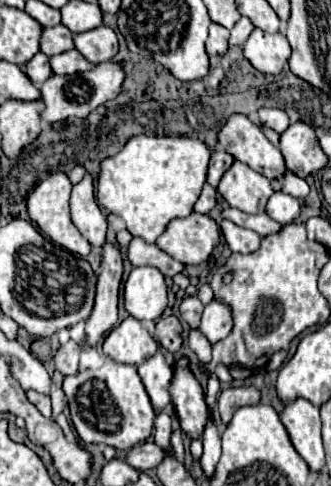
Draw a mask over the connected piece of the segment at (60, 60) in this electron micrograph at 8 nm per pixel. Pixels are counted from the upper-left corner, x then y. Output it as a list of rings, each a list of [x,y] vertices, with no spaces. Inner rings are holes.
[[[77,49],[51,57],[51,69],[55,75],[73,75],[79,71],[91,71],[93,67],[95,65],[87,61]]]

